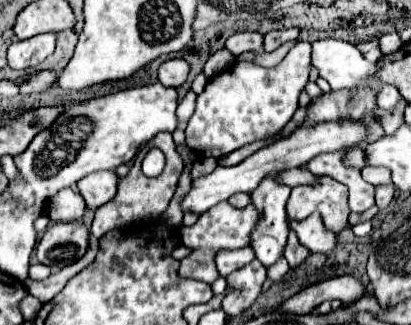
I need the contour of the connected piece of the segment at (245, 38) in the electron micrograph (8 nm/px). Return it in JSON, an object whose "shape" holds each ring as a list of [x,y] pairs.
{"shape":[[[238,32],[226,40],[226,48],[240,56],[242,52],[262,52],[262,34],[258,32]]]}

